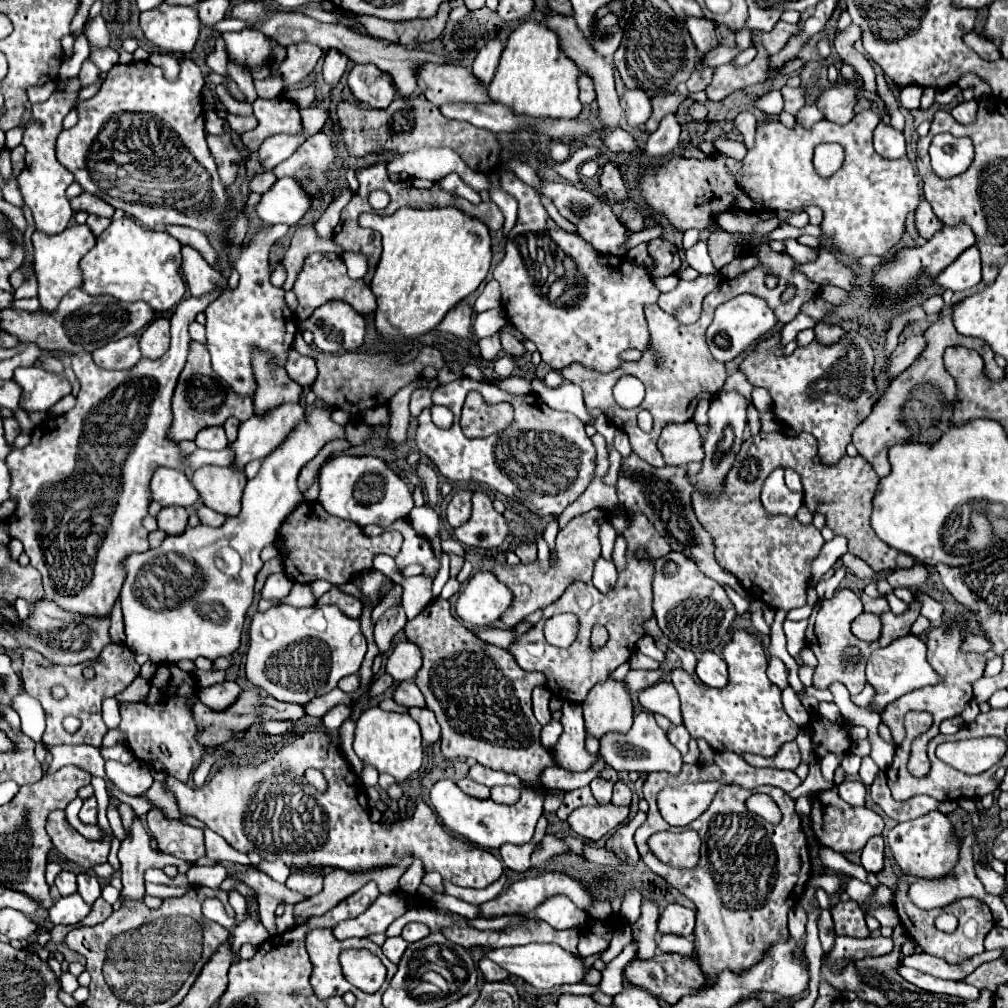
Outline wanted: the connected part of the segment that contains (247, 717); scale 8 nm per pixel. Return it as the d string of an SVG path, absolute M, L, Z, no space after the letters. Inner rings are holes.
M255 688L251 690L243 690L239 694L239 698L225 710L217 712L217 710L211 710L209 706L205 706L203 702L197 702L193 706L193 712L197 716L197 720L201 720L201 728L205 728L205 732L199 732L197 738L201 740L201 744L213 744L213 746L219 746L219 744L225 744L229 738L233 738L235 732L243 732L247 726L251 726L253 722L257 720L299 720L305 716L305 708L301 704L287 704L287 702L277 702L275 698L269 698L269 696L263 696L259 694Z

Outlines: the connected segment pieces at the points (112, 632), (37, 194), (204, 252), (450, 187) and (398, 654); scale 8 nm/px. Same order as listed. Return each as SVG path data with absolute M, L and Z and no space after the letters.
M115 604L115 606L113 606L113 612L111 612L109 636L111 636L111 642L113 642L113 644L123 644L123 640L125 640L125 632L123 632L123 616L121 616L119 604Z
M71 78L65 92L51 94L51 98L47 102L31 106L35 122L23 134L23 146L27 148L27 154L25 154L25 166L27 168L23 168L21 174L17 176L17 186L19 186L19 192L23 196L25 206L29 206L33 212L35 230L39 230L43 234L63 232L67 228L71 216L73 216L69 200L65 198L65 190L73 182L73 174L59 164L59 160L55 156L55 142L57 142L57 134L63 130L63 126L61 126L63 118L67 116L67 112L75 104L79 88L81 88L79 78Z
M169 226L169 228L165 228L165 230L167 230L173 238L177 238L181 244L195 248L211 266L217 264L217 252L215 252L215 248L209 244L209 240L207 240L201 232L197 232L197 230L193 230L193 228L185 228L185 226Z
M447 174L447 176L441 178L437 184L439 184L439 188L443 188L443 190L455 194L455 196L461 196L461 198L469 200L471 204L479 204L479 202L481 202L481 196L479 196L475 190L471 190L457 174Z
M409 640L397 642L385 662L385 672L395 682L413 680L419 668L421 668L421 652L417 652L417 646L411 644Z

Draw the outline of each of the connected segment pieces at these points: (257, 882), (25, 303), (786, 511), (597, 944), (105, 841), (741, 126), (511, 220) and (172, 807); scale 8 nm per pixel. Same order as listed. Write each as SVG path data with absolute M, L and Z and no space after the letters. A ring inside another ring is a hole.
M249 870L249 872L243 872L243 874L235 874L235 876L241 878L249 888L253 888L257 892L259 908L261 908L261 922L269 930L271 936L275 934L275 908L279 906L279 902L287 900L289 904L297 904L297 902L305 900L305 896L287 890L285 884L275 882L265 872Z
M23 298L23 300L13 300L11 308L19 308L19 310L29 310L35 312L39 310L39 300L37 298Z
M777 468L769 474L769 478L765 480L763 484L763 492L761 492L761 502L763 502L763 508L767 514L771 516L777 516L777 514L783 514L783 516L789 516L793 518L801 506L801 498L803 494L801 492L789 492L785 488L785 482L783 482L783 468Z
M583 930L579 936L579 954L583 954L583 956L593 956L597 952L603 952L603 950L607 950L607 946L609 946L607 940L603 940L601 936L597 936L589 930Z
M63 810L49 814L45 830L53 840L53 846L67 860L71 860L83 868L93 868L95 864L107 862L107 854L111 850L111 836L107 832L101 830L101 834L103 834L101 840L87 840L73 828L69 828Z
M741 112L741 114L737 114L733 124L743 134L743 138L747 142L747 148L753 148L755 146L755 124L757 124L755 116L751 112Z
M493 172L491 176L491 200L501 208L503 216L505 216L505 224L503 224L503 236L509 234L509 230L515 226L517 220L517 202L513 196L509 196L507 192L503 192L497 184L497 172Z
M155 768L157 772L153 772L153 778L155 778L155 784L143 794L143 798L153 806L153 808L159 808L163 812L163 816L169 816L169 818L181 818L181 812L177 808L177 804L173 804L173 796L169 792L165 792L163 788L163 780L165 780L165 772L161 772L161 768Z

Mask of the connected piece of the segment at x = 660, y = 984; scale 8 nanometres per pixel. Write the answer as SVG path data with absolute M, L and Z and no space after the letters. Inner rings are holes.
M663 952L663 954L655 954L651 960L641 962L629 962L625 968L625 976L631 984L641 986L643 990L647 990L649 994L653 994L655 998L663 1000L663 1002L677 1002L683 994L689 994L693 988L699 988L705 982L705 976L697 964L697 958L685 958L681 954L671 954L671 952ZM671 964L671 970L667 970L665 966Z

